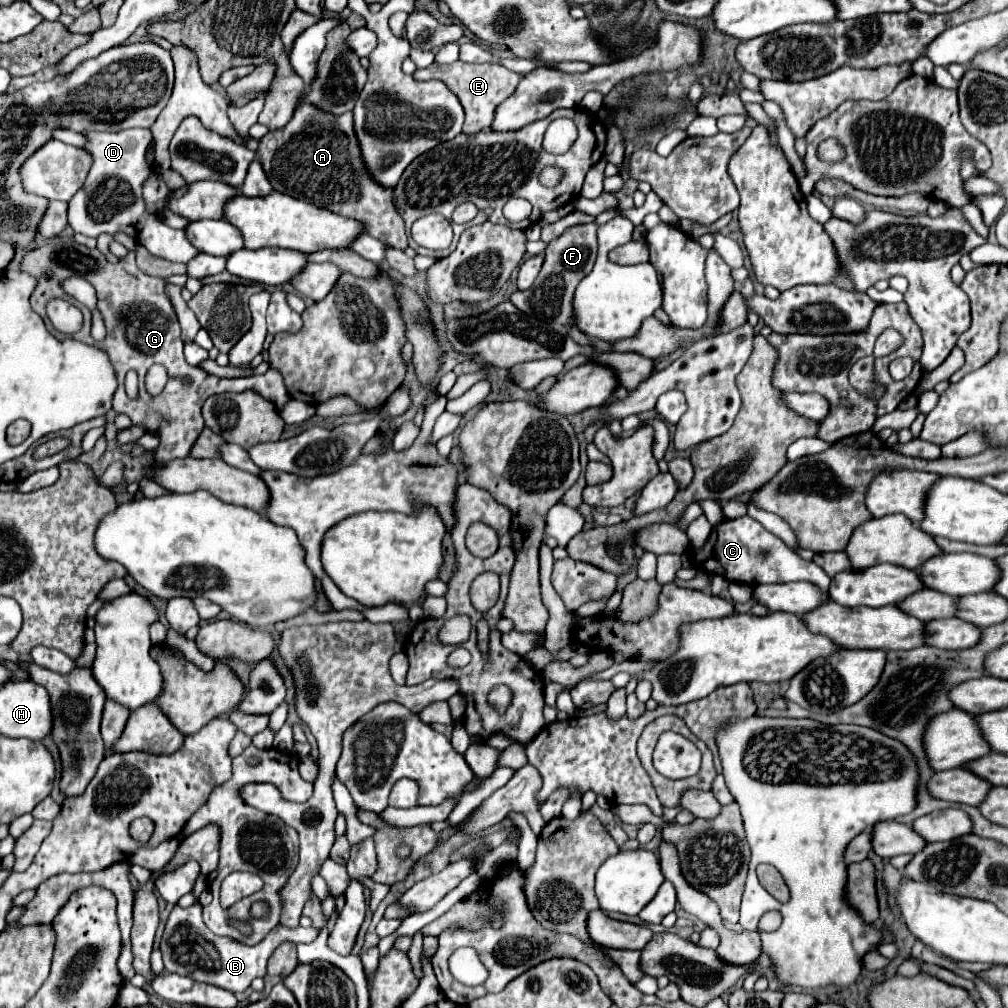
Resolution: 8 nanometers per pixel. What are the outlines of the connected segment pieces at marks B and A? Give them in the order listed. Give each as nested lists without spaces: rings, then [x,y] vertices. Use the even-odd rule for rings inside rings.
[[[193,904],[189,908],[181,908],[181,906],[173,906],[167,924],[165,924],[165,932],[161,938],[161,954],[163,954],[163,962],[165,962],[165,970],[175,972],[175,974],[187,974],[197,982],[205,982],[205,984],[213,984],[217,988],[229,990],[233,994],[243,992],[251,986],[251,982],[255,978],[265,978],[267,976],[267,960],[269,956],[277,950],[279,944],[283,942],[293,942],[293,944],[301,944],[301,942],[313,942],[317,938],[317,930],[315,928],[285,928],[281,924],[277,924],[265,938],[261,944],[255,946],[245,946],[245,944],[235,944],[229,938],[221,938],[215,936],[203,922],[201,918],[201,904]],[[207,948],[215,948],[215,958],[209,958],[209,950]]]
[[[303,102],[285,128],[273,130],[259,140],[257,156],[273,190],[359,220],[365,234],[393,248],[407,248],[405,224],[393,206],[393,190],[379,186],[365,172],[351,112],[333,116]]]

